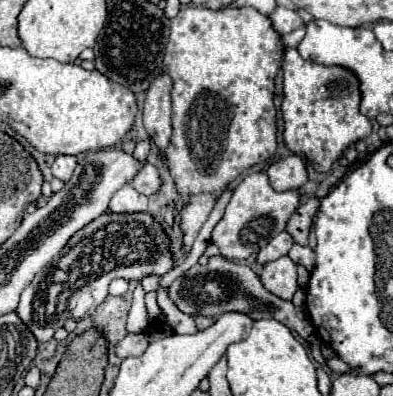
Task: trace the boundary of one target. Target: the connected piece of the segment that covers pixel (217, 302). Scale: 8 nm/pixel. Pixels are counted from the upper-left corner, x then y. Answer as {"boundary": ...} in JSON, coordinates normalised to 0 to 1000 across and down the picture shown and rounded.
{"boundary":[[[539,646],[524,672],[509,667],[489,672],[463,702],[438,712],[438,722],[427,727],[427,747],[453,773],[458,788],[483,798],[509,793],[509,798],[555,803],[575,788],[621,788],[641,808],[667,808],[667,803],[712,808],[768,854],[784,854],[794,843],[794,818],[774,778],[753,778],[743,763],[712,758],[702,742],[672,727],[662,702],[626,667],[601,667],[565,646]]]}

